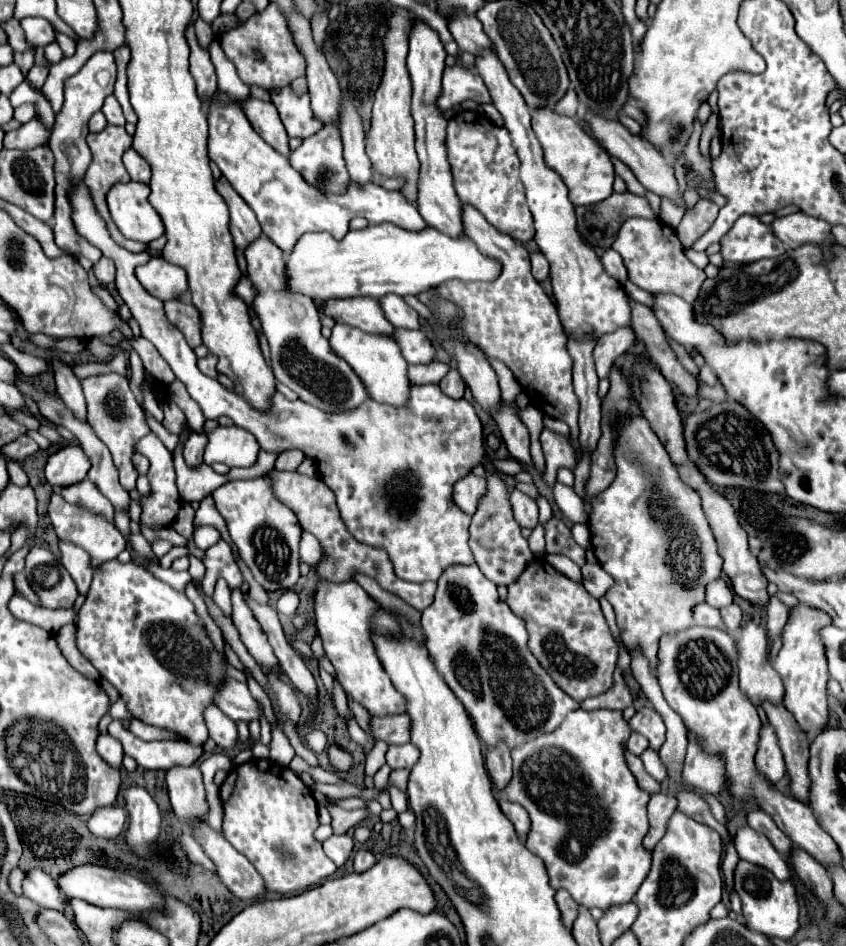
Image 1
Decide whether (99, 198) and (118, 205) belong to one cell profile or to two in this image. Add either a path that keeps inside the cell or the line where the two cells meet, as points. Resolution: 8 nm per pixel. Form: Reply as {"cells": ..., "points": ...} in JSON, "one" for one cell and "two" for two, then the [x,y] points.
{"cells":"two","points":[[131,181],[115,184],[109,190],[106,197],[108,209],[113,222],[125,238],[148,245]]}

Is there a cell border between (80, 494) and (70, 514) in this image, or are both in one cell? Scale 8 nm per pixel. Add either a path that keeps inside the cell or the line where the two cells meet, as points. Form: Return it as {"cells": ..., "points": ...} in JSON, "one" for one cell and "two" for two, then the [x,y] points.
{"cells":"two","points":[[59,492],[69,504],[84,507],[85,510],[104,516],[110,523],[114,523]]}

